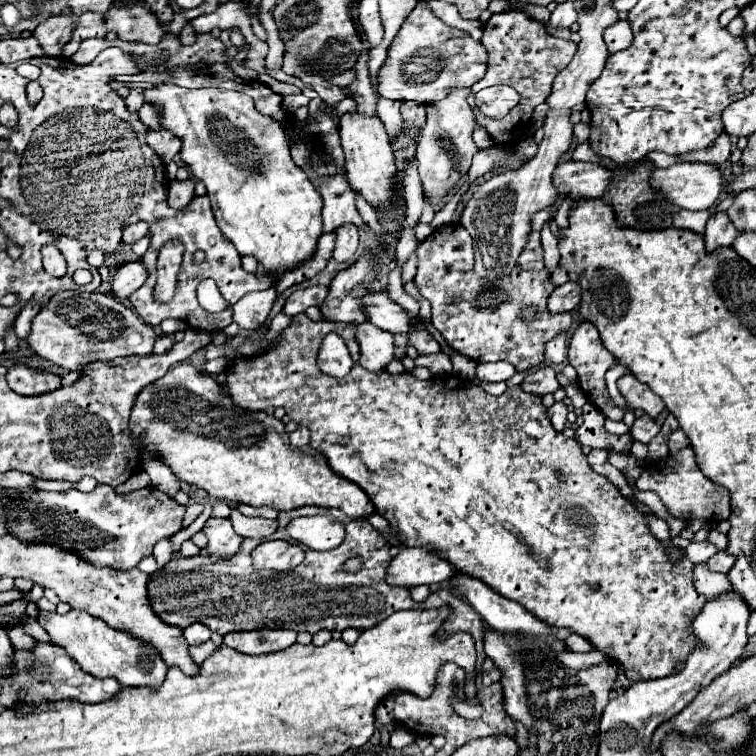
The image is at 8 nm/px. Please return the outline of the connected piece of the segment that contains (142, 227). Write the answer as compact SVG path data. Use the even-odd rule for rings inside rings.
M137 221L137 223L133 223L133 225L129 225L129 227L123 229L123 241L125 243L135 243L137 239L145 237L147 231L149 231L147 223L145 221Z

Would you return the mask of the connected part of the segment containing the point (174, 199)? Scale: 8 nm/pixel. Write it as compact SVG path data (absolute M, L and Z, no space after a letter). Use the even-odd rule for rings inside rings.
M193 179L171 181L171 185L169 185L169 199L167 199L169 207L173 207L173 209L185 209L189 205L189 201L195 197L193 189L195 189Z

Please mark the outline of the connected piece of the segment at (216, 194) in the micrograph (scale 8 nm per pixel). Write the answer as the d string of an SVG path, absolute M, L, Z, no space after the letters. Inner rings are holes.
M157 83L143 89L143 95L145 103L151 103L157 109L161 127L181 139L181 163L187 165L191 173L205 183L217 225L241 255L257 257L271 275L289 271L299 263L311 259L315 245L323 233L323 199L313 183L293 163L287 133L283 133L281 123L261 115L249 95L233 89L187 89L177 87L175 83Z

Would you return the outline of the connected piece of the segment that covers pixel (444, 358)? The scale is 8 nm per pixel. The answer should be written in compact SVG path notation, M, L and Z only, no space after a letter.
M440 352L436 355L418 356L414 360L415 366L428 366L433 376L440 376L442 374L448 375L453 372L453 366L450 357Z

